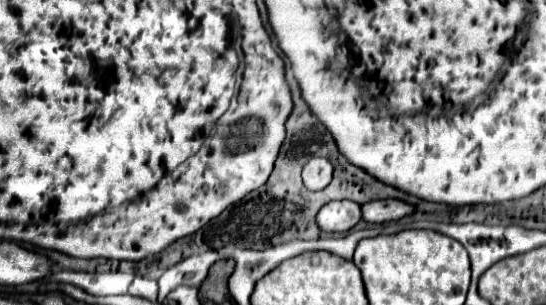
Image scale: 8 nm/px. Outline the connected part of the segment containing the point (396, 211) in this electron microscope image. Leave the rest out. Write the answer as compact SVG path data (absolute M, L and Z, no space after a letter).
M374 200L362 206L362 218L368 222L390 222L414 214L416 206L402 200Z

